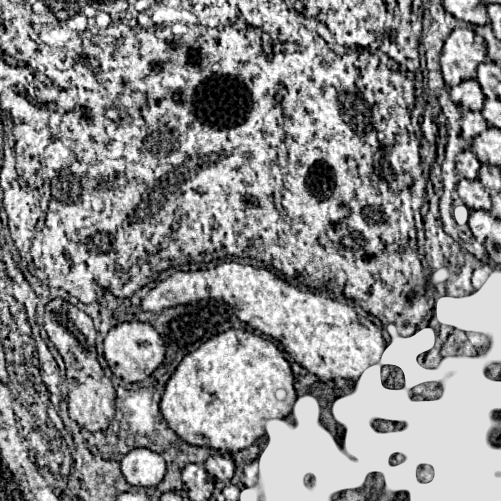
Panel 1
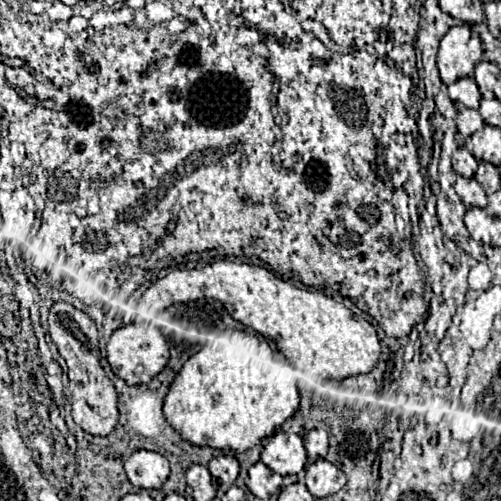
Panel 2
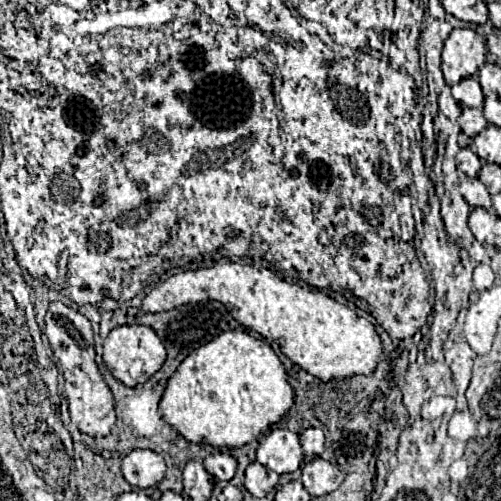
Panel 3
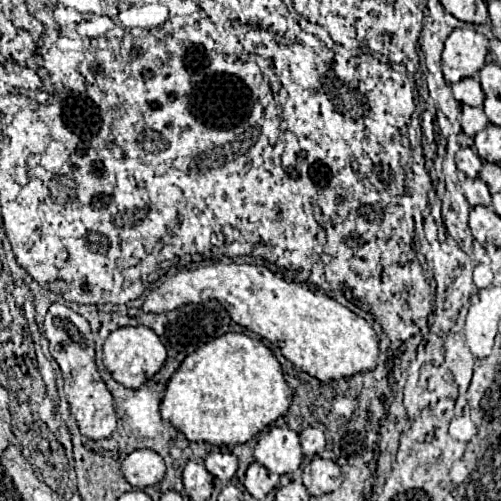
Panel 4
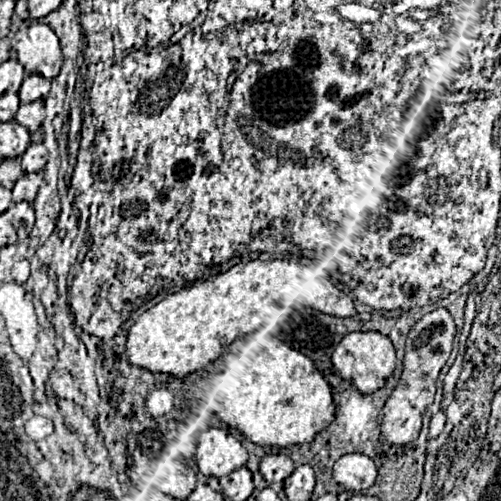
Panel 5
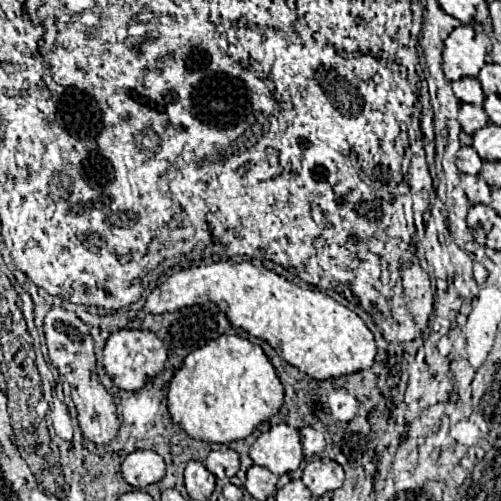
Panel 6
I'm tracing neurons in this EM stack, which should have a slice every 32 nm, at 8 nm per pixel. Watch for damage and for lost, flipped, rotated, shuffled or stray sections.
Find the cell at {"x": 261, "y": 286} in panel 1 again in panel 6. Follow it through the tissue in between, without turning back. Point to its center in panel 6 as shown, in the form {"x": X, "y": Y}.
{"x": 315, "y": 333}

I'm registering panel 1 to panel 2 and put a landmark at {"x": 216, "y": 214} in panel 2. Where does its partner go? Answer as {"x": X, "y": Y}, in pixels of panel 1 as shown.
{"x": 220, "y": 215}

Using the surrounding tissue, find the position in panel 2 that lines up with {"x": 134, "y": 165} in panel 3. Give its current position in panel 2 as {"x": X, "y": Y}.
{"x": 130, "y": 164}

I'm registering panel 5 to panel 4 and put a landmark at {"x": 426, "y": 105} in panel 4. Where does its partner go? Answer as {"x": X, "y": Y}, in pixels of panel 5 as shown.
{"x": 76, "y": 102}

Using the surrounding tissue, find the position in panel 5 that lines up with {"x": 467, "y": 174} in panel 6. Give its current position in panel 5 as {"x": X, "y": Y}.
{"x": 35, "y": 171}

